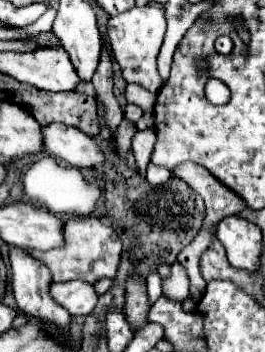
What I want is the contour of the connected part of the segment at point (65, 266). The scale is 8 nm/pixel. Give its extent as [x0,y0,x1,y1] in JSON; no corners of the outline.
[23,217,121,283]

